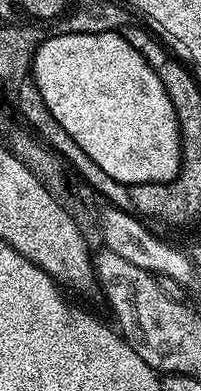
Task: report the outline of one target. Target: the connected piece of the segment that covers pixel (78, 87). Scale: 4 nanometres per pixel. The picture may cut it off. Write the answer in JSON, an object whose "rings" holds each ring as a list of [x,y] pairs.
{"rings":[[[116,32],[63,34],[52,38],[52,46],[56,46],[56,54],[64,54],[64,70],[60,70],[60,74],[56,74],[56,70],[52,70],[52,74],[44,74],[44,86],[36,86],[42,100],[46,100],[46,108],[50,108],[50,116],[54,116],[54,120],[64,123],[69,134],[75,138],[76,144],[84,146],[89,154],[106,159],[109,176],[120,183],[122,187],[137,186],[147,182],[172,182],[180,170],[180,125],[176,122],[172,97],[166,96],[166,88],[162,88],[162,80],[158,80],[154,68],[150,68],[150,64],[146,64],[143,54],[138,53],[123,36]]]}

